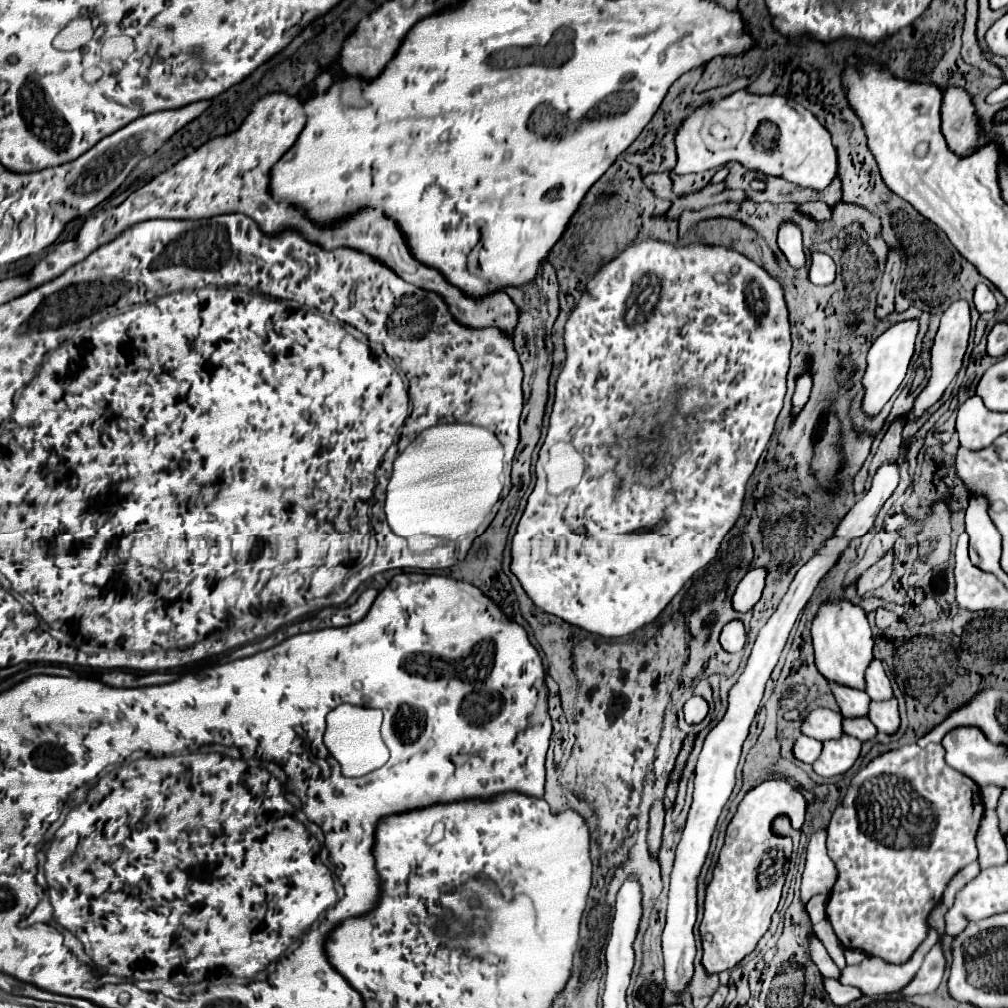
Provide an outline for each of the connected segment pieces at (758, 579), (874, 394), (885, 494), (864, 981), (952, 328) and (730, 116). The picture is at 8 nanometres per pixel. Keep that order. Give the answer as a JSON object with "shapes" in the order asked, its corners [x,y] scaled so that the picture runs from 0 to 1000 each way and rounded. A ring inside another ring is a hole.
{"shapes":[[[[745,564],[737,576],[731,580],[731,586],[727,590],[727,602],[735,608],[747,604],[747,600],[753,596],[757,584],[759,584],[759,574],[761,574],[761,564]]],[[[900,316],[894,320],[888,320],[882,324],[862,346],[860,352],[860,368],[856,372],[856,382],[858,382],[858,396],[856,396],[856,408],[860,412],[870,412],[874,404],[884,396],[884,392],[892,386],[894,378],[898,376],[900,364],[904,360],[904,354],[908,350],[908,334],[912,330],[912,318],[910,316]]],[[[878,457],[866,471],[864,477],[864,485],[856,491],[854,497],[848,499],[848,503],[838,511],[838,515],[832,519],[828,533],[818,537],[818,543],[813,547],[813,551],[809,551],[801,561],[797,561],[781,590],[775,594],[771,606],[765,610],[765,614],[761,616],[761,620],[753,626],[745,650],[741,654],[741,660],[737,664],[737,668],[733,670],[731,678],[725,682],[723,686],[723,701],[719,711],[707,721],[707,725],[701,729],[697,745],[693,749],[691,755],[691,763],[689,763],[689,787],[688,787],[688,799],[684,803],[684,811],[682,811],[682,818],[678,822],[678,830],[672,838],[672,850],[670,850],[670,858],[668,858],[668,866],[666,866],[666,880],[664,880],[664,900],[662,900],[662,918],[658,922],[658,949],[660,949],[660,979],[666,985],[678,985],[684,981],[686,977],[686,969],[688,969],[688,953],[689,953],[689,930],[688,930],[688,918],[689,918],[689,906],[691,906],[691,870],[693,864],[699,856],[701,844],[703,844],[703,836],[705,836],[705,828],[709,822],[709,816],[715,809],[715,803],[719,801],[727,781],[729,781],[729,763],[735,751],[735,739],[743,729],[743,721],[749,713],[749,707],[753,703],[757,686],[759,686],[759,678],[765,672],[767,662],[773,656],[773,650],[783,634],[783,628],[795,608],[795,604],[799,602],[799,598],[803,596],[807,584],[811,582],[813,574],[822,566],[822,563],[830,557],[832,549],[842,541],[842,537],[846,533],[854,533],[858,531],[864,523],[868,513],[872,511],[874,503],[878,501],[878,497],[886,491],[886,487],[892,481],[892,457]]],[[[922,920],[918,934],[910,939],[906,949],[896,957],[884,957],[876,951],[858,949],[852,957],[844,959],[844,965],[834,965],[832,975],[846,977],[846,979],[854,981],[856,987],[888,985],[890,981],[898,979],[906,971],[906,967],[914,959],[918,945],[930,936],[930,930],[932,930],[932,926],[926,920]]],[[[947,299],[941,303],[941,307],[936,311],[934,314],[934,322],[932,322],[932,328],[928,332],[928,340],[926,340],[926,346],[924,346],[924,372],[920,376],[920,382],[916,384],[916,388],[912,390],[912,394],[908,396],[908,402],[906,402],[906,414],[908,418],[914,416],[914,412],[926,404],[938,390],[938,386],[945,380],[945,376],[949,374],[953,362],[955,362],[955,354],[957,354],[957,348],[959,348],[959,340],[961,340],[961,326],[963,326],[963,320],[961,320],[961,301],[959,299]]],[[[735,88],[713,100],[701,100],[680,116],[676,128],[672,128],[670,144],[674,154],[670,170],[676,174],[695,172],[723,160],[733,160],[741,168],[777,176],[803,188],[818,188],[830,176],[830,152],[822,130],[807,116],[807,112],[775,94],[747,94]],[[757,120],[765,120],[771,128],[765,144],[751,144],[749,140],[753,122]]]]}

